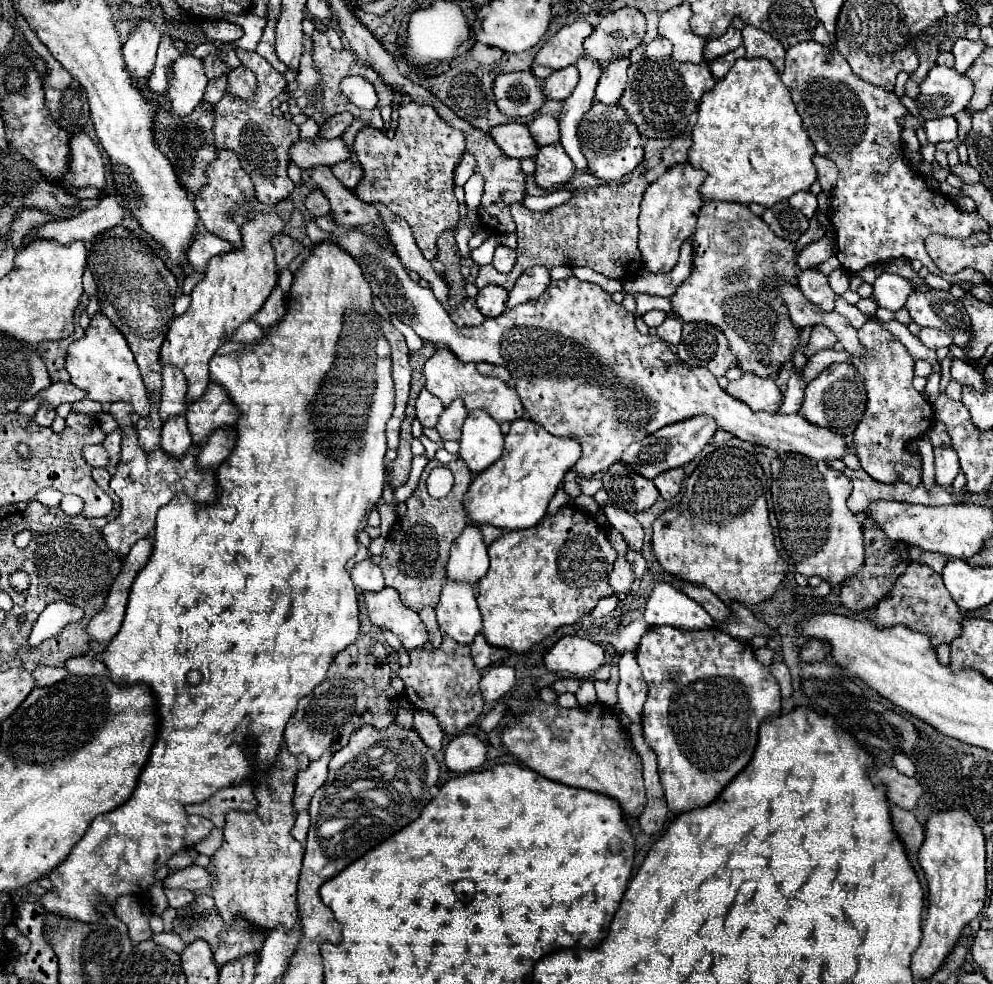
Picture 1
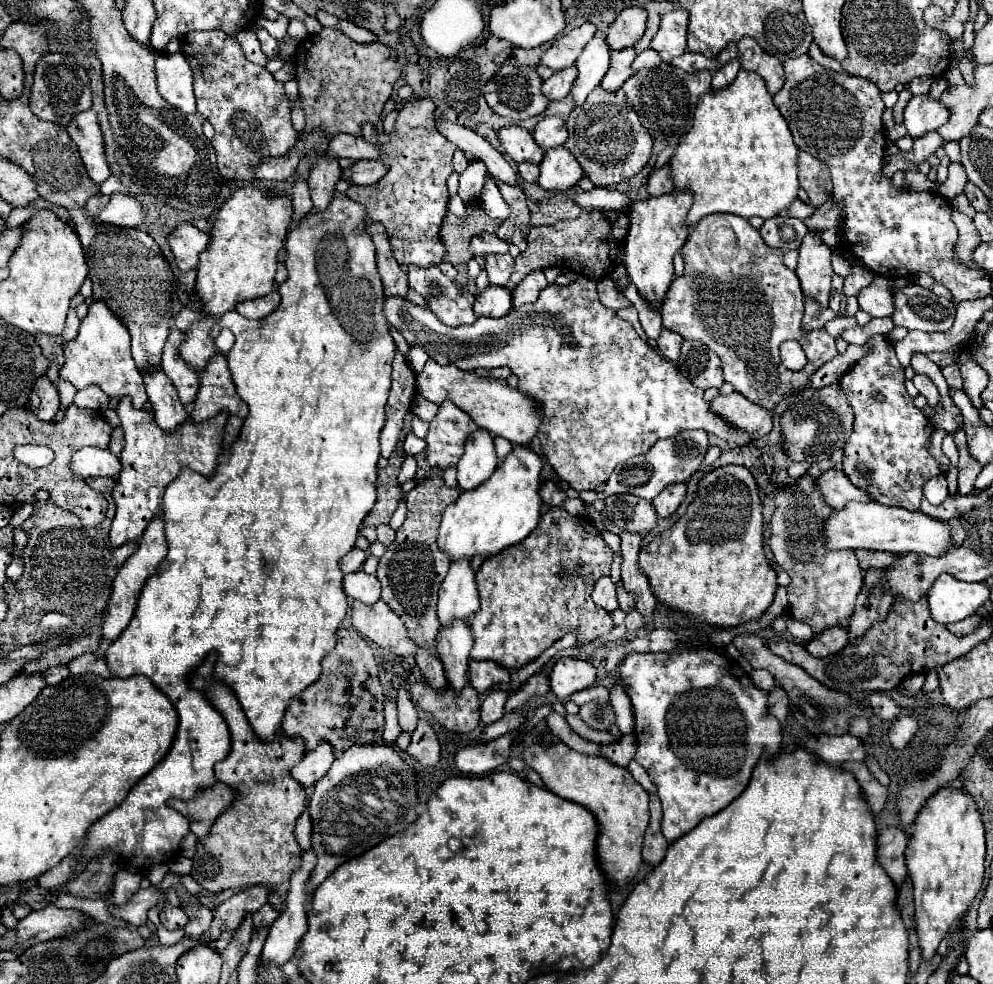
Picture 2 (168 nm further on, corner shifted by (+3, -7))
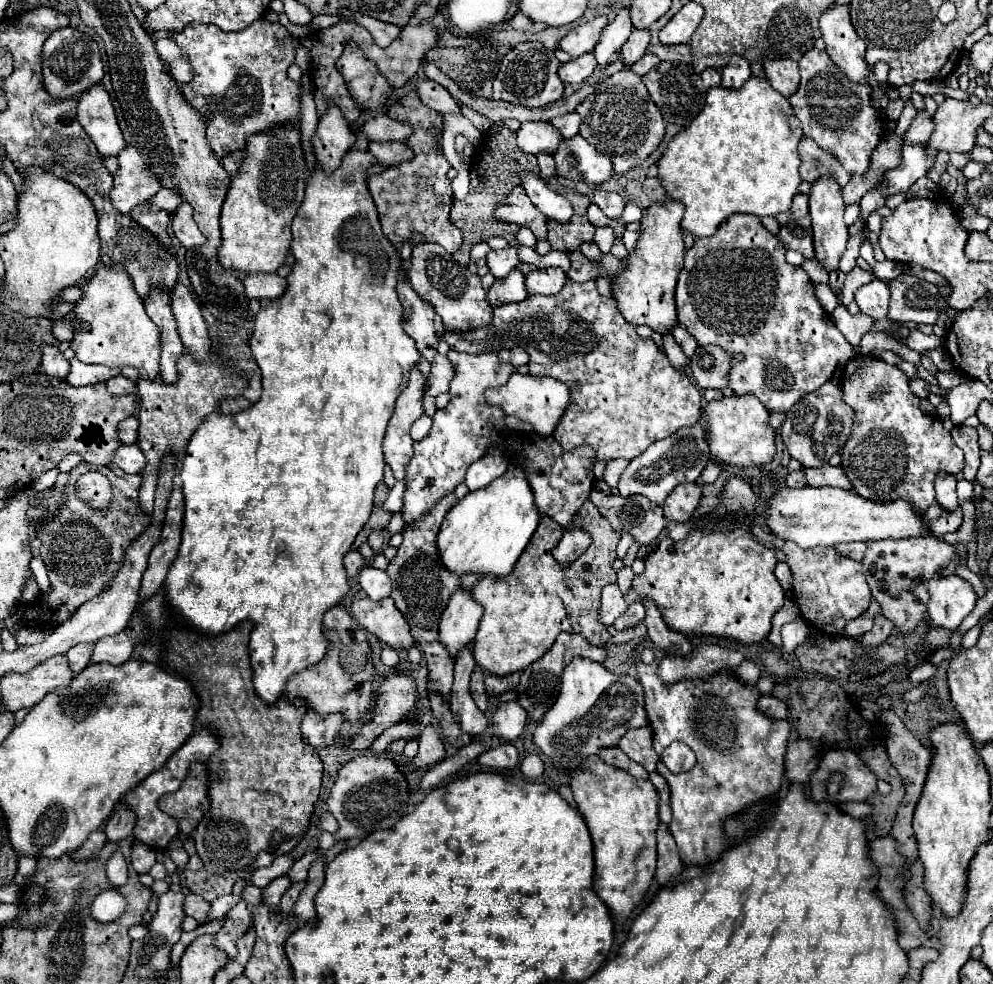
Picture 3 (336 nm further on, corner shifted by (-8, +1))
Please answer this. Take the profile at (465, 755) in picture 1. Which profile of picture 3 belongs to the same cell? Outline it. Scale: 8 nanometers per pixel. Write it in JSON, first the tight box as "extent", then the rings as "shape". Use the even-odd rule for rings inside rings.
{"extent":[479,741,519,769],"shape":[[[503,741],[497,747],[491,747],[483,755],[479,755],[479,763],[487,769],[513,769],[519,761],[519,753],[513,743]]]}

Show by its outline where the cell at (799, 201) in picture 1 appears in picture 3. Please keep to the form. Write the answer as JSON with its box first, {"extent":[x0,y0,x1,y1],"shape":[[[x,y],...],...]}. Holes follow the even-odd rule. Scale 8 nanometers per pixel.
{"extent":[791,193,809,219],"shape":[[[797,193],[793,197],[793,207],[791,207],[791,213],[793,217],[801,219],[805,215],[809,215],[809,195],[803,195],[803,193]]]}

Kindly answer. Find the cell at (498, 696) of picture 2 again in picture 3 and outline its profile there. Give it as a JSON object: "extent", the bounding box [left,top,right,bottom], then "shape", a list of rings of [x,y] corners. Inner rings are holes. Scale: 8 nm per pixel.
{"extent":[491,701,527,741],"shape":[[[505,701],[505,703],[499,703],[499,707],[493,715],[491,733],[505,741],[513,741],[519,737],[525,723],[527,723],[525,709],[517,701]]]}

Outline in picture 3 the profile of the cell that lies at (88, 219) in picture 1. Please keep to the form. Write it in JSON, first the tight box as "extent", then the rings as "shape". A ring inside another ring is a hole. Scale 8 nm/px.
{"extent":[145,187,183,213],"shape":[[[165,187],[159,189],[151,199],[145,201],[147,207],[151,207],[151,209],[163,209],[163,211],[169,211],[169,213],[173,213],[181,203],[183,203],[181,197],[177,197],[177,193],[169,191]]]}

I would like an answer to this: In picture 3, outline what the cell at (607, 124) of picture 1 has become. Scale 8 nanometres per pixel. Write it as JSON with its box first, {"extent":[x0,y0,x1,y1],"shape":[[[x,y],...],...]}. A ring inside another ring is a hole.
{"extent":[575,69,665,173],"shape":[[[623,69],[607,77],[595,93],[591,93],[583,103],[577,105],[575,111],[583,119],[579,135],[593,143],[597,151],[611,157],[615,173],[625,173],[633,167],[639,167],[659,147],[665,135],[665,121],[659,109],[649,99],[647,87],[643,85],[641,77],[631,69]]]}

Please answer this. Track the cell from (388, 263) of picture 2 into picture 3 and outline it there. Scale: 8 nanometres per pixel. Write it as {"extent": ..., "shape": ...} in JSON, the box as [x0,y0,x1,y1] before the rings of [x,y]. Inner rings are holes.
{"extent":[397,273,437,363],"shape":[[[405,273],[397,277],[397,293],[403,303],[401,327],[417,343],[419,353],[431,363],[437,353],[437,337],[433,327],[433,307],[407,281]]]}

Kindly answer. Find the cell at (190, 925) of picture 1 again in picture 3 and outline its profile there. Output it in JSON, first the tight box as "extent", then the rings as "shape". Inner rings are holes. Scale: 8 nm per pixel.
{"extent":[185,893,211,923],"shape":[[[195,893],[187,895],[187,899],[185,899],[185,915],[193,917],[197,923],[205,923],[207,921],[209,909],[211,909],[211,905],[203,897],[197,897]]]}

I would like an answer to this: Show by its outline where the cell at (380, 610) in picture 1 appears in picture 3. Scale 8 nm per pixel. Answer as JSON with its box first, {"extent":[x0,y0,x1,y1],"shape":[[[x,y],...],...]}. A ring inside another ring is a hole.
{"extent":[351,591,415,649],"shape":[[[357,591],[351,603],[351,613],[361,627],[385,645],[393,649],[411,649],[415,645],[409,633],[409,623],[401,617],[401,611],[393,605],[391,597],[373,601],[365,591]]]}

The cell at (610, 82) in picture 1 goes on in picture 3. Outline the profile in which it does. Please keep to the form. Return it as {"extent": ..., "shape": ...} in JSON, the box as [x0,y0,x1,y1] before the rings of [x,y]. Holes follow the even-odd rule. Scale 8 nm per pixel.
{"extent":[619,29,649,67],"shape":[[[635,29],[627,43],[619,49],[619,59],[625,63],[625,67],[631,67],[635,61],[639,61],[641,55],[645,55],[645,49],[649,45],[649,31]]]}

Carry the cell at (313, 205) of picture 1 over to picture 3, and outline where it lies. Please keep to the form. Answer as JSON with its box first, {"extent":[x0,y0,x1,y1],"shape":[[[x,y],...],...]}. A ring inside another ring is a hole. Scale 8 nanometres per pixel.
{"extent":[313,105,355,173],"shape":[[[331,105],[327,115],[319,119],[319,127],[313,137],[317,169],[323,173],[333,173],[353,143],[355,135],[349,129],[349,123],[343,119],[343,113]]]}

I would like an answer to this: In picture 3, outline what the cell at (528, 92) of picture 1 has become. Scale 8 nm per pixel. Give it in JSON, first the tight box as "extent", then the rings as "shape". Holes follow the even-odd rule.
{"extent":[493,41,563,107],"shape":[[[531,41],[519,43],[501,59],[499,73],[493,81],[493,99],[525,107],[545,107],[563,95],[563,83],[557,77],[559,61],[555,59],[553,51],[543,51],[539,45],[541,43],[531,43]]]}

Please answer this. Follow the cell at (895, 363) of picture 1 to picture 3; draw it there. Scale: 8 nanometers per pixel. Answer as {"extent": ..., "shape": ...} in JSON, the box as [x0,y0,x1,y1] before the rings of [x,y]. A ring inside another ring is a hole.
{"extent":[841,355,963,513],"shape":[[[855,355],[845,365],[843,375],[843,397],[849,407],[855,409],[855,423],[853,433],[849,441],[845,443],[841,451],[841,465],[845,467],[845,473],[849,473],[849,479],[853,481],[855,491],[871,501],[891,501],[891,499],[905,499],[913,503],[913,509],[917,513],[925,513],[925,509],[935,501],[935,489],[933,479],[937,473],[959,473],[963,469],[963,453],[953,443],[947,429],[943,429],[943,421],[935,415],[927,415],[921,411],[921,399],[911,391],[909,377],[897,367],[889,365],[879,357],[869,355]],[[883,389],[883,397],[871,399],[871,395]]]}

